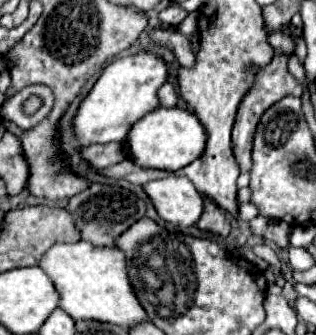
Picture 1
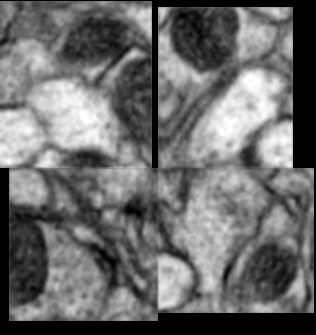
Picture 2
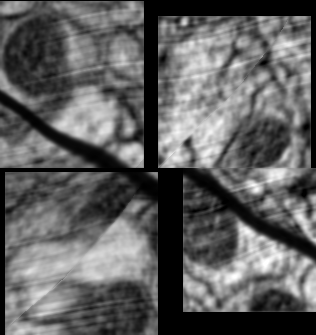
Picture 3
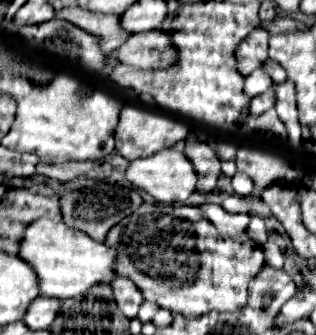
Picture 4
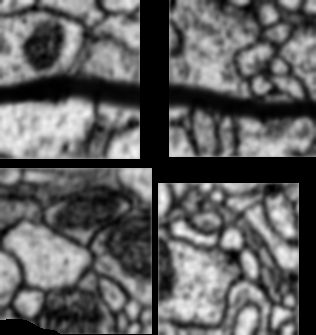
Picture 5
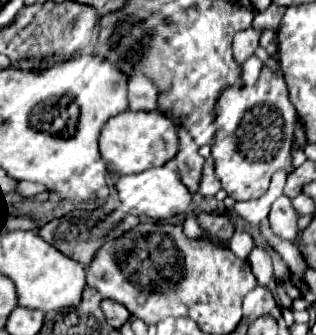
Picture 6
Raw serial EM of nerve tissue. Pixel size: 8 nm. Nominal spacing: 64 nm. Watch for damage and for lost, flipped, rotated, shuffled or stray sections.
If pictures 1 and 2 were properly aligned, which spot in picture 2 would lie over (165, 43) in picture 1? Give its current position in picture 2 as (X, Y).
(158, 192)

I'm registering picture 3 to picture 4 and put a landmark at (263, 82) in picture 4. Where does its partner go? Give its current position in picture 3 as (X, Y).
(263, 79)

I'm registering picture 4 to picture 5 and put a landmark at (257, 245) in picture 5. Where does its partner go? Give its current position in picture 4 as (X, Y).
(277, 232)

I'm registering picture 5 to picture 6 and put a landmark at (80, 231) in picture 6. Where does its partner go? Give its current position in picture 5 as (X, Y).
(75, 218)

